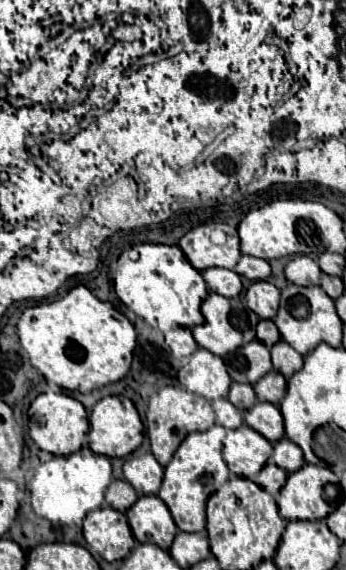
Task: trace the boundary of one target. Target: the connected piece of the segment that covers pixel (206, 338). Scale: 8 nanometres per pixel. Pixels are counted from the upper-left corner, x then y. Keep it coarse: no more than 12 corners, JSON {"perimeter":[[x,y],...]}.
{"perimeter":[[210,294],[204,324],[192,328],[200,348],[216,356],[252,338],[234,326],[244,300]]}

